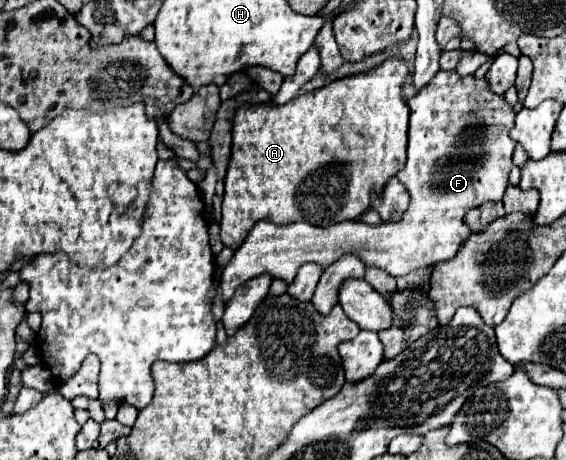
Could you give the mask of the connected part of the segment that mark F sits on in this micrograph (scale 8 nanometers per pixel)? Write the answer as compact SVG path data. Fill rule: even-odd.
M438 71L434 81L426 85L420 93L408 99L410 107L410 129L408 129L408 159L404 169L396 173L402 185L410 193L410 205L400 221L382 221L380 225L366 227L362 221L342 221L332 227L314 227L310 223L290 223L274 225L270 221L260 221L254 225L240 249L236 249L232 261L222 271L222 299L224 303L232 297L234 289L248 279L268 271L272 277L280 277L292 283L296 271L302 263L318 263L322 267L334 263L342 253L356 253L366 265L376 265L394 277L406 275L420 267L430 267L440 261L450 261L458 253L460 245L470 237L470 227L464 223L468 209L480 207L486 201L500 201L508 185L508 175L512 169L512 153L516 141L510 139L510 129L514 125L514 111L506 103L504 95L498 95L486 85L486 79L476 79L474 75L460 77L456 71Z

